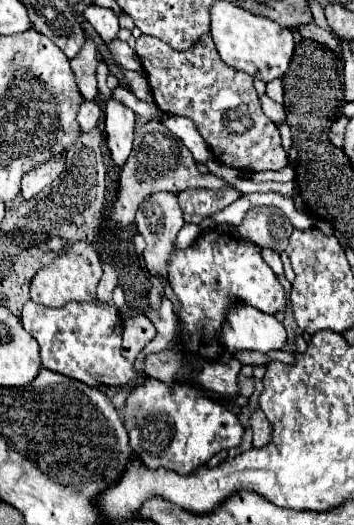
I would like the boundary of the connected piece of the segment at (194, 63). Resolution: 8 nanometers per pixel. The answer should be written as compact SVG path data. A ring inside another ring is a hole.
M141 35L135 51L147 73L157 107L163 113L189 117L219 163L235 169L249 169L251 173L265 169L279 171L287 165L281 133L263 113L259 95L253 87L253 77L225 65L211 35L203 35L187 51L175 51L161 39Z

